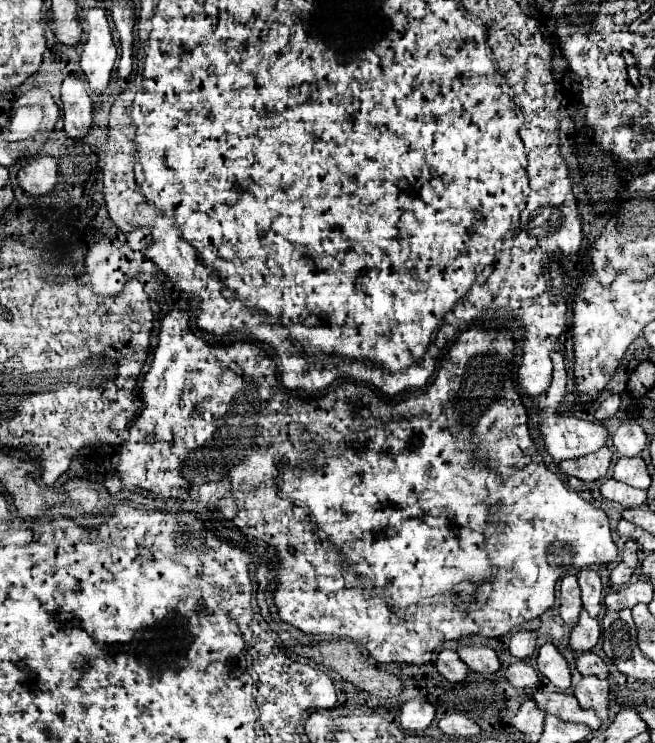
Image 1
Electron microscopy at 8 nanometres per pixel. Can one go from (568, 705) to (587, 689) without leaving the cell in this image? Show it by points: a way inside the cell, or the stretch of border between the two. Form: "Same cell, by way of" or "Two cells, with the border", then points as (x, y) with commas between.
Two cells, with the border (574, 694), (575, 697), (578, 699), (579, 705), (584, 710), (593, 710), (598, 715), (598, 718), (601, 718), (603, 721)

